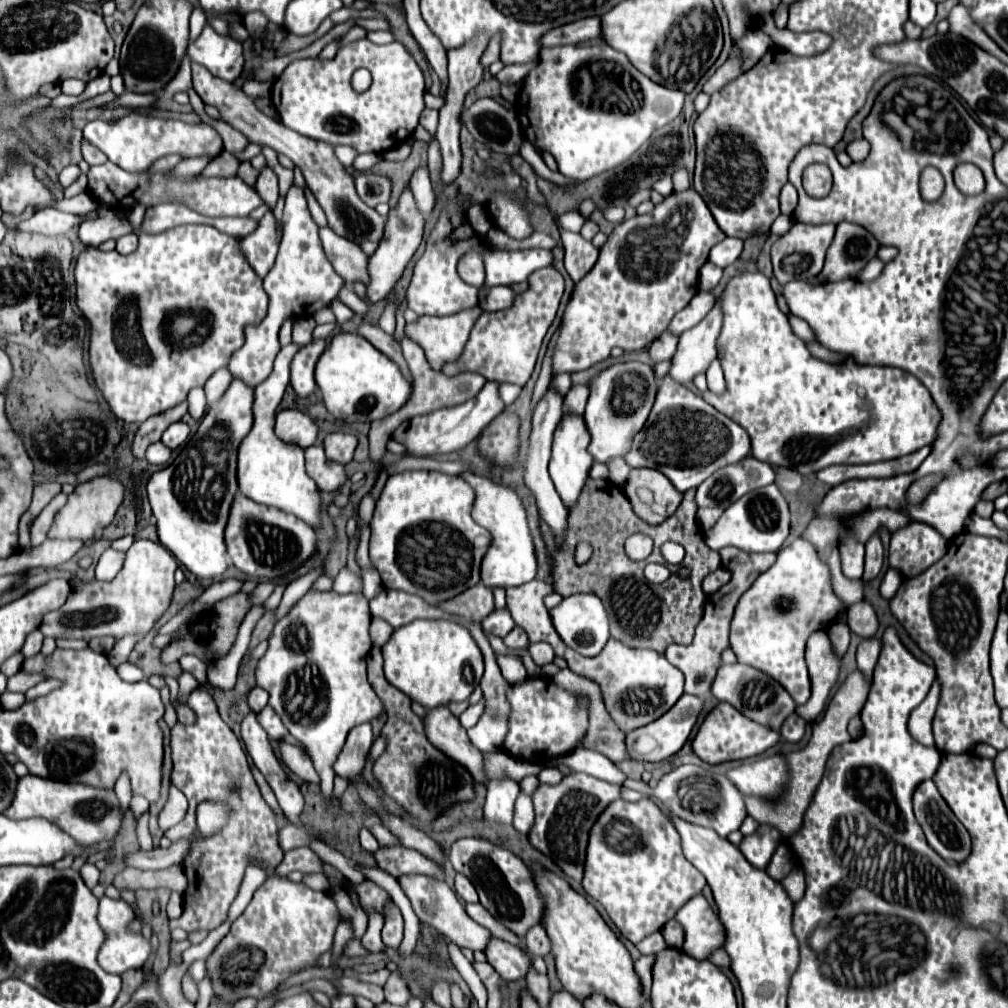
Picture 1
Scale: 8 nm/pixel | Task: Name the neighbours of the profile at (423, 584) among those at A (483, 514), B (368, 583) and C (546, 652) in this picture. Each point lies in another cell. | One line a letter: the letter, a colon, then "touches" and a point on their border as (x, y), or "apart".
A: touches (478, 523)
B: touches (380, 577)
C: apart

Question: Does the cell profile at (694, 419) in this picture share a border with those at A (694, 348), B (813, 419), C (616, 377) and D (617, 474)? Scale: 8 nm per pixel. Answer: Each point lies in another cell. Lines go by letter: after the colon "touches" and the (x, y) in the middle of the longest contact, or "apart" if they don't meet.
A: touches (676, 382)
B: touches (730, 419)
C: touches (644, 422)
D: touches (627, 463)

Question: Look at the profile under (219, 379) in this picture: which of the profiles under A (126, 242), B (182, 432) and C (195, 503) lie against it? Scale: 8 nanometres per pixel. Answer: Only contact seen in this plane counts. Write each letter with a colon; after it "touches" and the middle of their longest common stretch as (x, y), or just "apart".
A: apart
B: apart
C: touches (223, 393)

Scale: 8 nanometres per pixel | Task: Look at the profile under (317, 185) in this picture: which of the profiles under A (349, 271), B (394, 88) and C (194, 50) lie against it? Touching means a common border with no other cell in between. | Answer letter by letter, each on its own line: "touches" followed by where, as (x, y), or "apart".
A: touches (342, 235)
B: touches (302, 134)
C: touches (211, 73)

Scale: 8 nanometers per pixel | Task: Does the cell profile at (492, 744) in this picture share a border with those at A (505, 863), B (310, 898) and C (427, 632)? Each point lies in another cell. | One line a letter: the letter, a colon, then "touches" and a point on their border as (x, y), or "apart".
A: apart
B: apart
C: touches (478, 647)

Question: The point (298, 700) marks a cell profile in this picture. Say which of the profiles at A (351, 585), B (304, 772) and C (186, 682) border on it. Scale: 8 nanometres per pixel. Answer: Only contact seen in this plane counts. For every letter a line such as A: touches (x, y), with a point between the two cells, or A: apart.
A: touches (344, 594)
B: touches (312, 763)
C: apart

